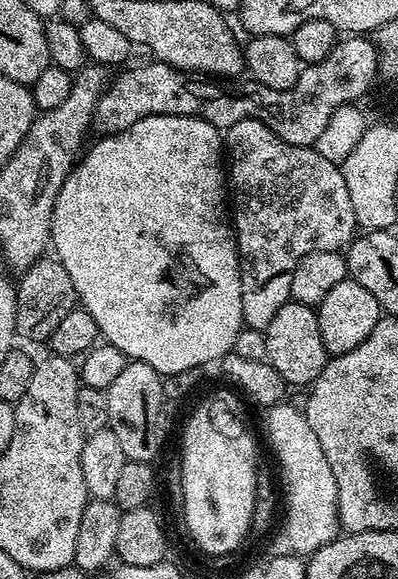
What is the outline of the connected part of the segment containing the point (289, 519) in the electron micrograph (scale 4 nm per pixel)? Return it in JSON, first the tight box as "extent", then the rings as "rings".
{"extent":[266,401,340,557],"rings":[[[280,401],[274,404],[273,407],[267,410],[266,417],[266,431],[268,433],[269,441],[274,445],[274,451],[280,465],[280,473],[282,475],[282,483],[280,479],[280,485],[284,487],[284,501],[287,504],[286,517],[284,519],[284,532],[287,535],[291,552],[298,554],[299,556],[306,557],[317,552],[324,545],[331,542],[331,540],[337,538],[340,531],[340,524],[338,522],[338,486],[335,481],[335,474],[332,473],[332,467],[328,465],[327,459],[324,457],[324,451],[320,446],[320,441],[316,438],[316,433],[313,432],[312,427],[308,424],[305,414],[292,407],[289,402]]]}

